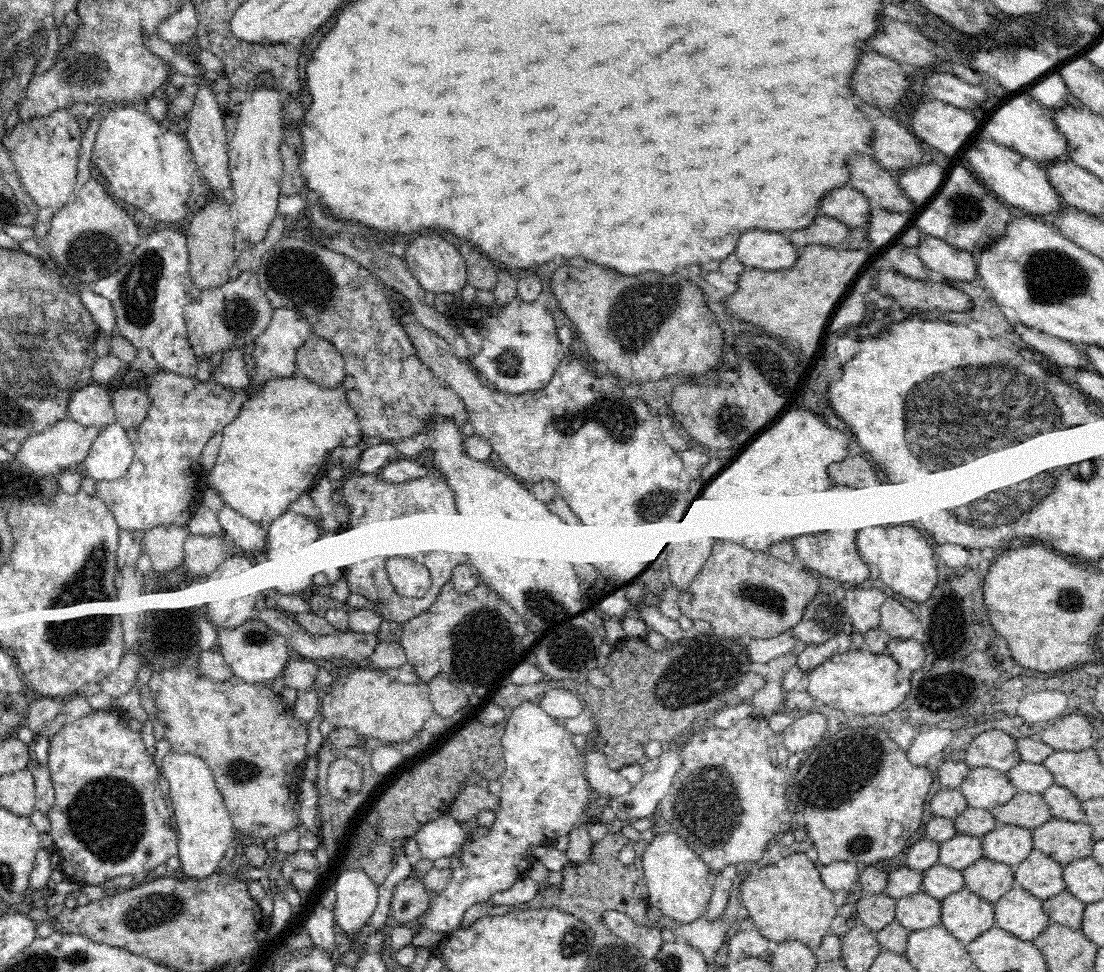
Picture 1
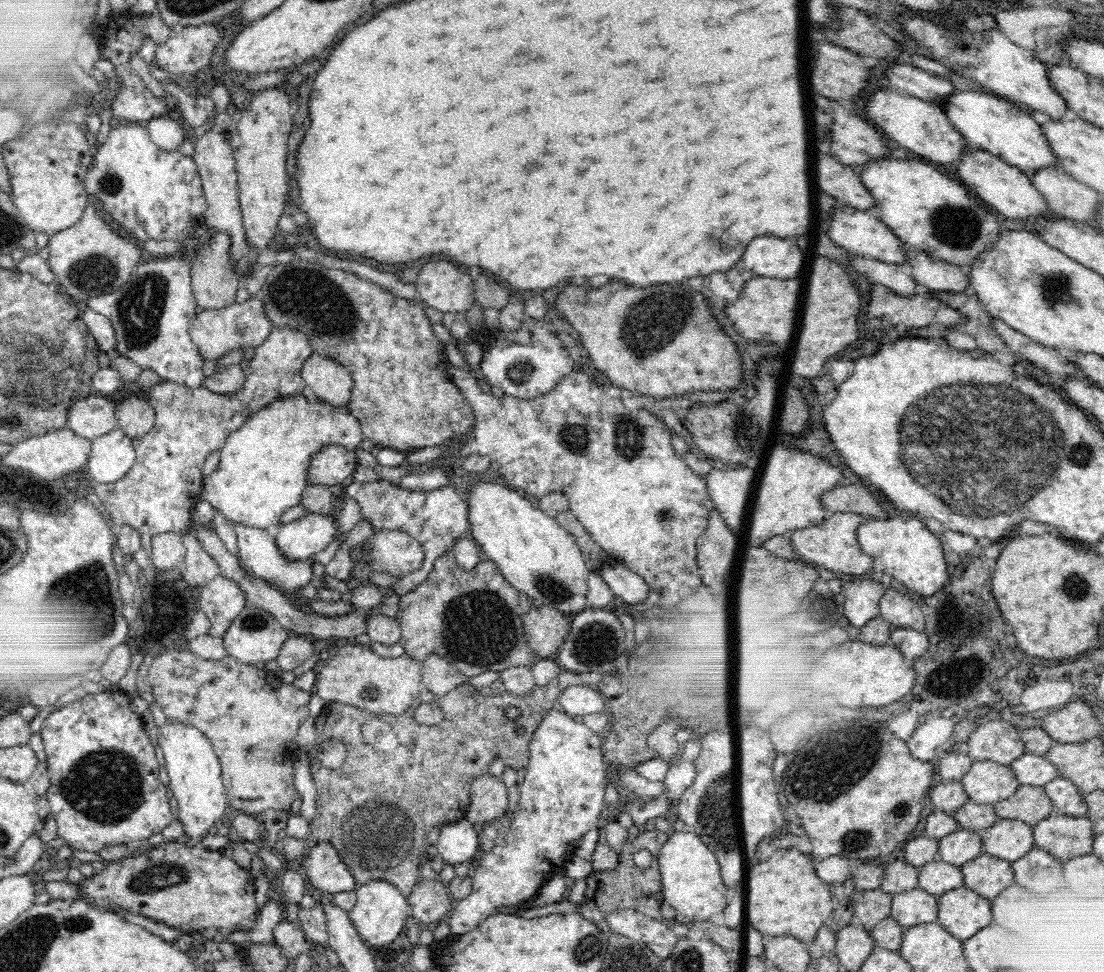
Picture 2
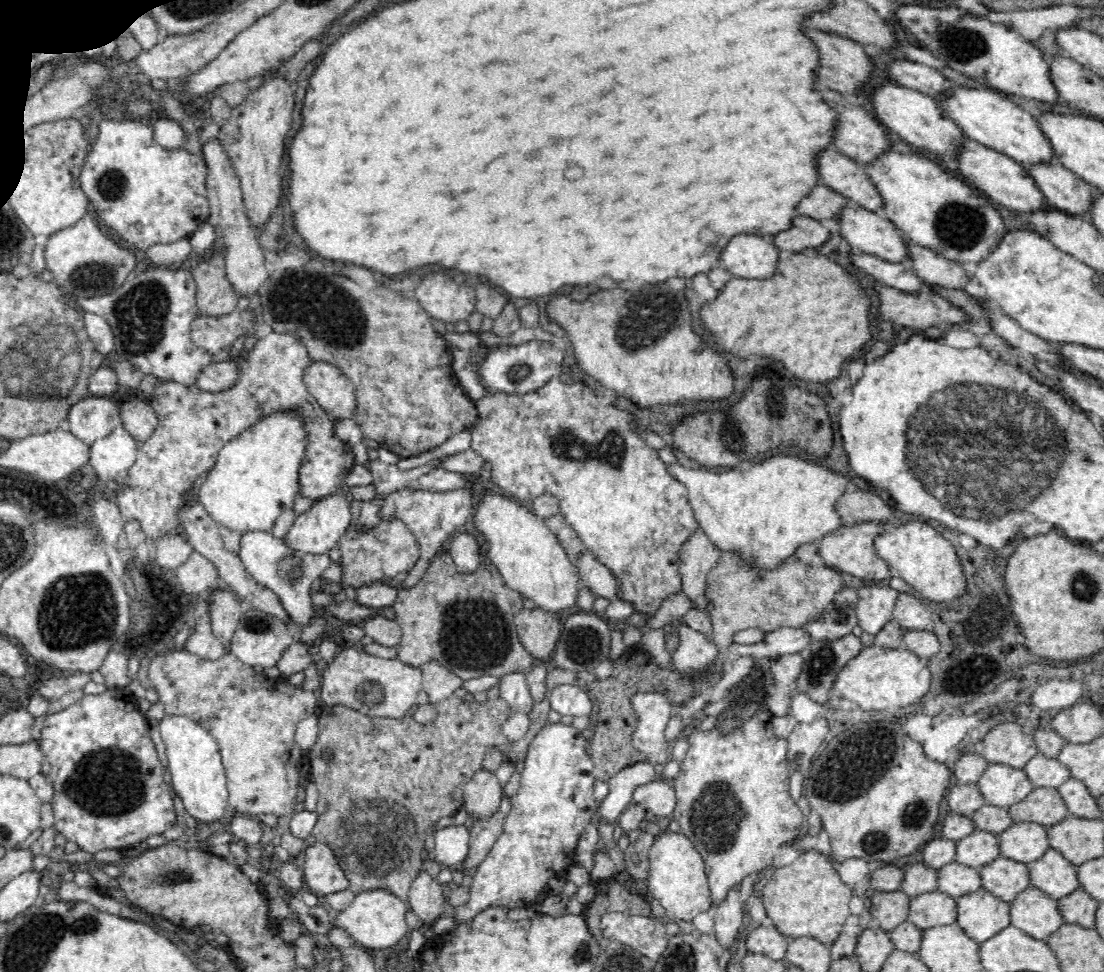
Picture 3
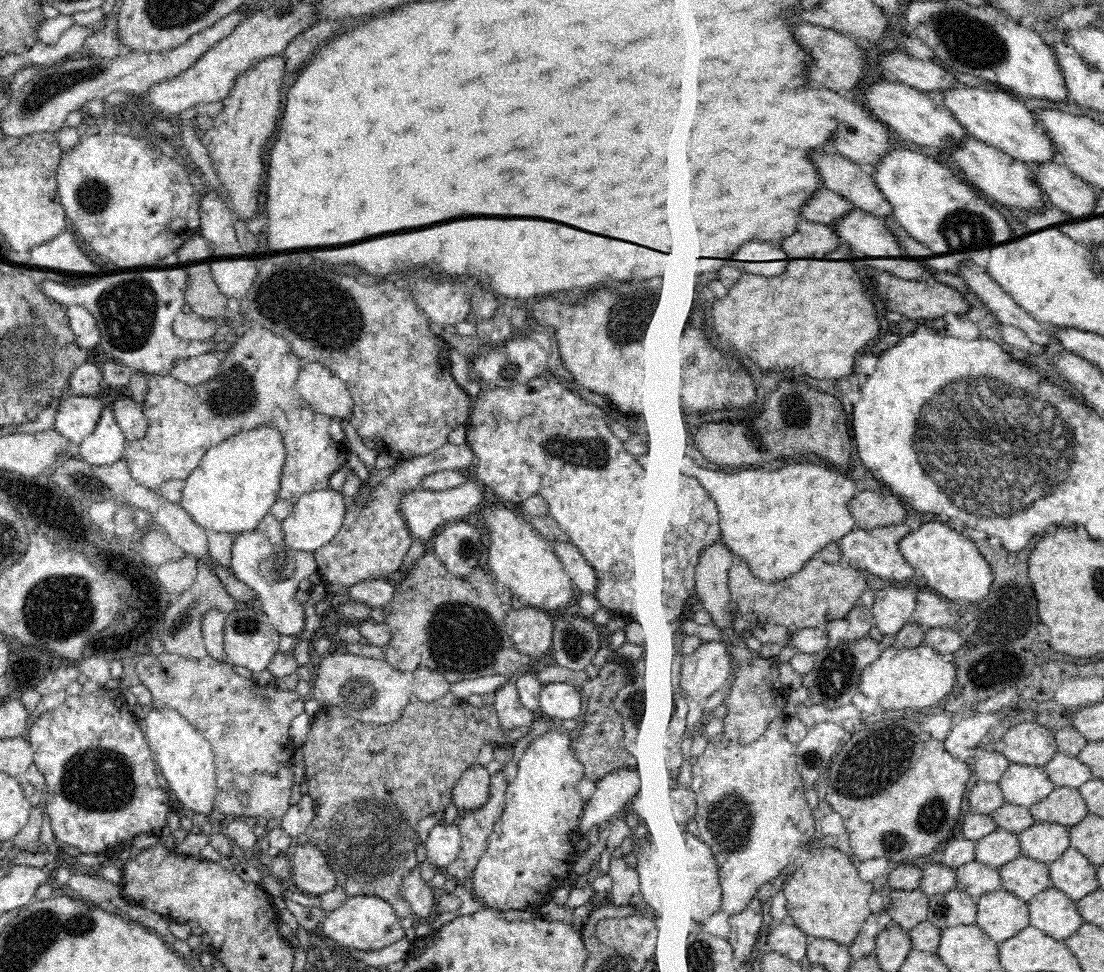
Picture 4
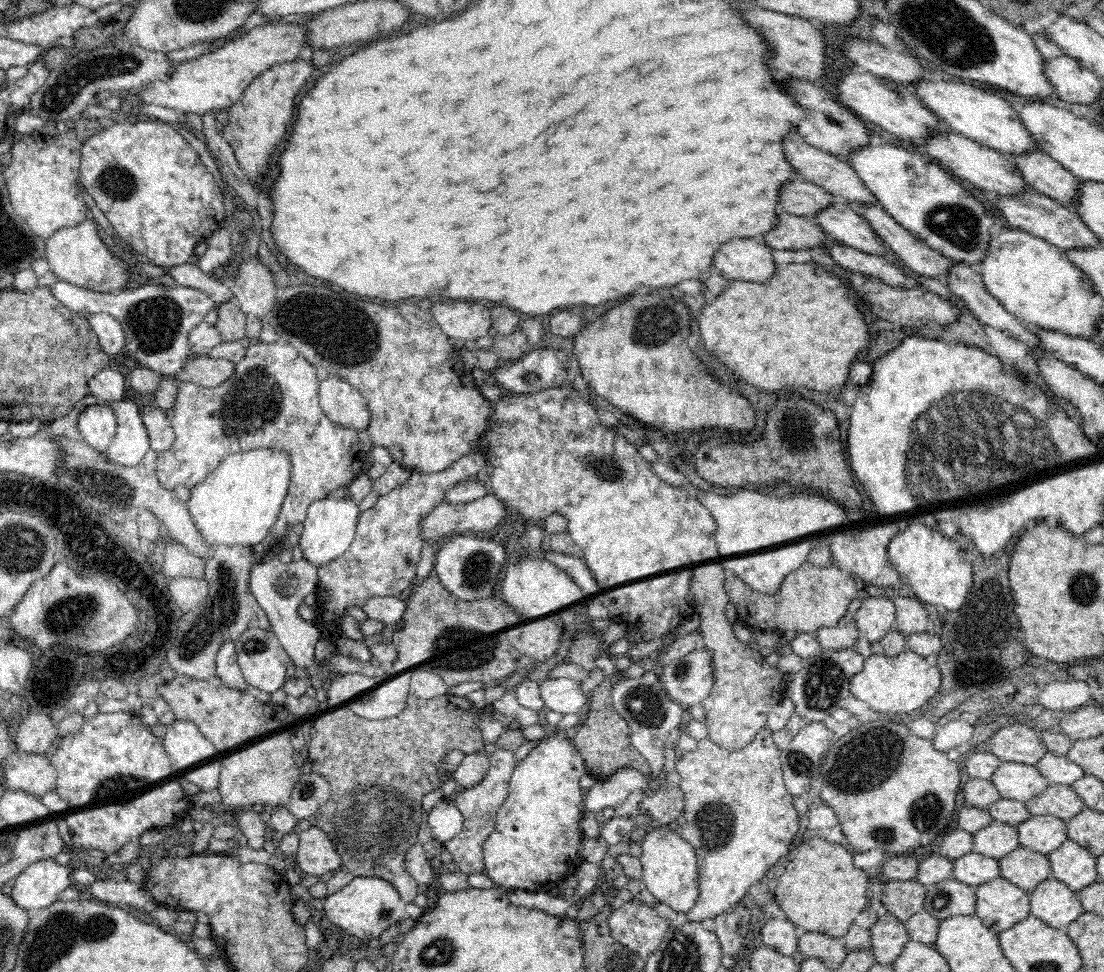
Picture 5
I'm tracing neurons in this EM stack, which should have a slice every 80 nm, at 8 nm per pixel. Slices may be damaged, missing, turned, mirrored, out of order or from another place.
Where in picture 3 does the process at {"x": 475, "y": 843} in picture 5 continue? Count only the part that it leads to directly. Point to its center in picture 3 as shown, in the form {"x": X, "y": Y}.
{"x": 484, "y": 833}

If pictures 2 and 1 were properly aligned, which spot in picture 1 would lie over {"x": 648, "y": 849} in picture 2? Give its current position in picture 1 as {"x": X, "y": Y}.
{"x": 634, "y": 852}

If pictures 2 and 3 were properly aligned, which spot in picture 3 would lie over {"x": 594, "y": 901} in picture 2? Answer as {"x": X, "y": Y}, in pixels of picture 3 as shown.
{"x": 585, "y": 900}

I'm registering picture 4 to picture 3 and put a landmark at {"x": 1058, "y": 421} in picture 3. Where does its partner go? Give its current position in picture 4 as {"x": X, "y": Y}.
{"x": 1068, "y": 415}

